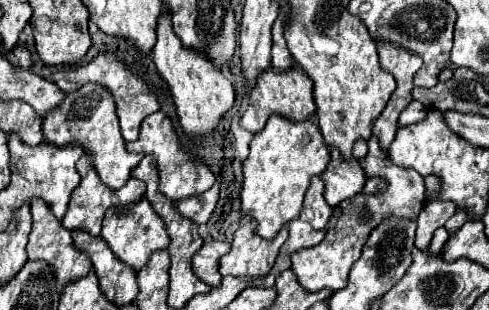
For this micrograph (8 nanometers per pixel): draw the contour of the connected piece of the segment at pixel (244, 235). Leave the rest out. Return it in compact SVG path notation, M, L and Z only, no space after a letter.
M255 223L241 225L231 243L231 251L219 259L219 273L223 277L263 277L271 271L281 245L287 239L287 227L283 227L275 239L265 241L255 235Z

